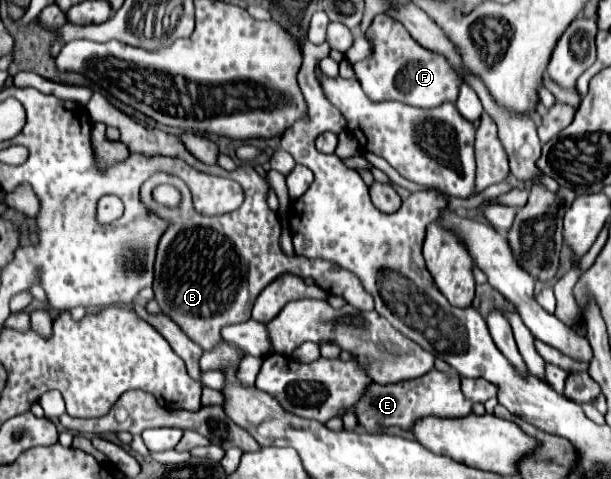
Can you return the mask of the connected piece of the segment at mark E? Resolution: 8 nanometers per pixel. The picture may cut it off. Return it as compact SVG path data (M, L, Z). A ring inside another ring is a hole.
M431 370L421 378L401 380L397 384L375 384L375 382L367 384L365 394L355 404L353 410L355 410L359 426L363 426L367 432L383 432L391 426L409 430L415 426L417 420L423 420L427 416L463 418L471 412L471 404L469 404L469 400L465 400L465 396L461 392L457 374Z

